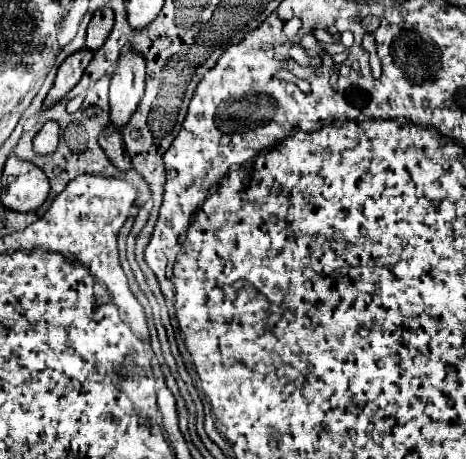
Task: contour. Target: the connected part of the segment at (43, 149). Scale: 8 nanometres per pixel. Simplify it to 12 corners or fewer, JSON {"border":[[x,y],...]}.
{"border":[[47,121],[33,139],[37,155],[51,155],[59,145],[59,125]]}

